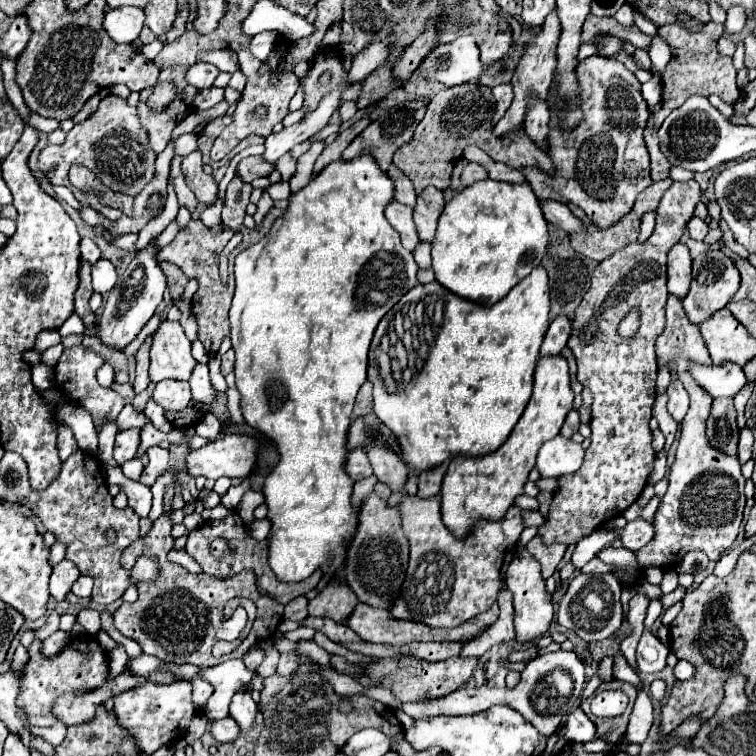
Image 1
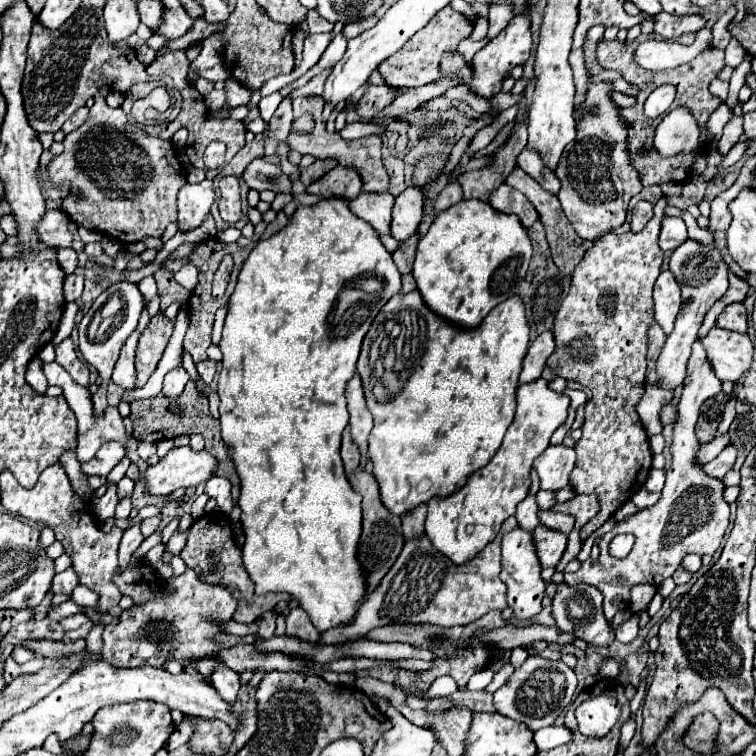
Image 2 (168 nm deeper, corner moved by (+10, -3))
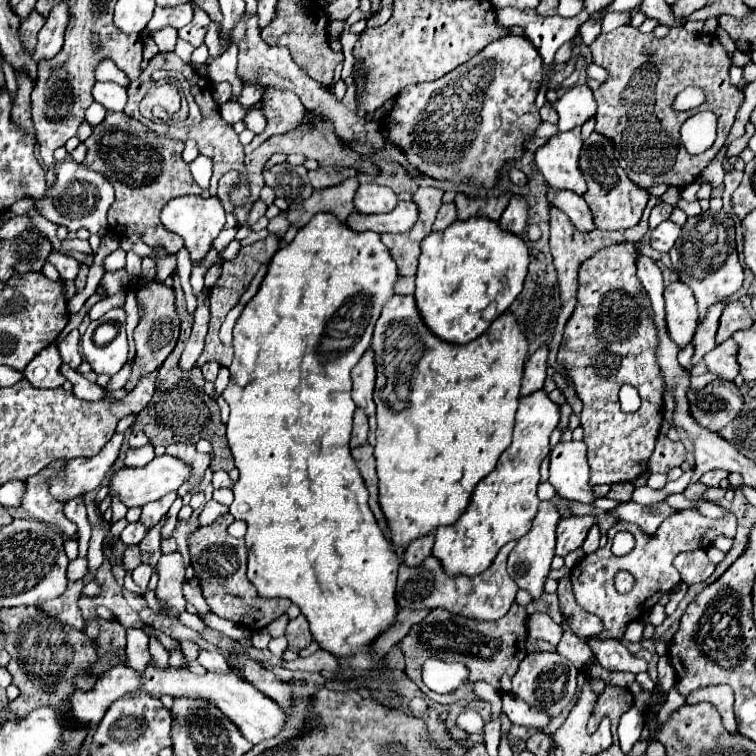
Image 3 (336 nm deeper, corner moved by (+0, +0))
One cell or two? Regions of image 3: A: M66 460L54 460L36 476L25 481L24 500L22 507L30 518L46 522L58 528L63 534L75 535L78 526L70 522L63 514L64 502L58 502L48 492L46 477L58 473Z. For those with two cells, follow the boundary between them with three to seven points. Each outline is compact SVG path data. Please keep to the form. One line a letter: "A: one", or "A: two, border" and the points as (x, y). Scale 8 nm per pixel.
A: one

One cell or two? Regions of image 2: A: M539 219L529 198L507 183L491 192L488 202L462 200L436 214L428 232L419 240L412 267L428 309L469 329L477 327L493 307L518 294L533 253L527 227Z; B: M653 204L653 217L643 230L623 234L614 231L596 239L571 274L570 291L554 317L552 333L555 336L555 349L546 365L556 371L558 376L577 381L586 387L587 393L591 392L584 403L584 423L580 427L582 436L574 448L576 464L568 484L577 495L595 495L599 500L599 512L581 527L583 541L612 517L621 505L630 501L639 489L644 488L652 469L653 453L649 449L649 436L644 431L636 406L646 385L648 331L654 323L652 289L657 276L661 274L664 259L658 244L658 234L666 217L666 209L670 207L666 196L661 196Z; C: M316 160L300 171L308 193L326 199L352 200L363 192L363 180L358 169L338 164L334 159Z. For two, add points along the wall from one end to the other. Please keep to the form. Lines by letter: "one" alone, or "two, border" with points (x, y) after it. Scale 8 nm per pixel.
A: two, border (488, 201), (497, 211), (513, 213), (526, 228)
B: one
C: two, border (337, 165), (321, 176), (306, 186)

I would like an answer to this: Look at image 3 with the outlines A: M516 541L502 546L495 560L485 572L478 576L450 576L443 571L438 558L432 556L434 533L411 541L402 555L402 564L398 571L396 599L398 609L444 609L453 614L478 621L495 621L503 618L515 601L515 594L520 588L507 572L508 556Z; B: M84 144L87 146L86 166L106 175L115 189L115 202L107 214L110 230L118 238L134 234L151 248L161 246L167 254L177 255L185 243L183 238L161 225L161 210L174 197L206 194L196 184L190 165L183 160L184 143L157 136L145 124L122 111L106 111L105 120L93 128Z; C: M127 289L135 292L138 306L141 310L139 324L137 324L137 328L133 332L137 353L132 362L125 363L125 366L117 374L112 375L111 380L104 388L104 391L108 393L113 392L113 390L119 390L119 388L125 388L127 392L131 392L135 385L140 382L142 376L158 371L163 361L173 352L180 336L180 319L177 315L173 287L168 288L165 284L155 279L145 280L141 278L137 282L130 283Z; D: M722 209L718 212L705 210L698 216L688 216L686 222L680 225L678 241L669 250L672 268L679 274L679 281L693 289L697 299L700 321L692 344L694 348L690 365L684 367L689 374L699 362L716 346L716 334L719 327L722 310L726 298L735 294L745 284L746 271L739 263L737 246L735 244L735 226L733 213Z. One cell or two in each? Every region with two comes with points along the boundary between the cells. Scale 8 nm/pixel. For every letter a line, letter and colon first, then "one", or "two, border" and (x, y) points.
A: two, border (431, 556), (429, 555), (418, 566), (411, 567), (402, 563)
B: one
C: two, border (132, 362), (130, 374), (123, 385), (124, 387)
D: two, border (724, 300), (716, 301), (712, 304), (701, 319)

